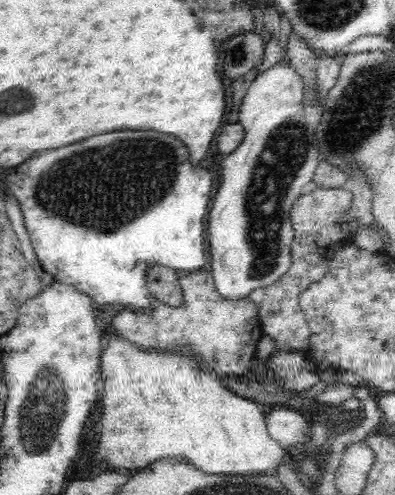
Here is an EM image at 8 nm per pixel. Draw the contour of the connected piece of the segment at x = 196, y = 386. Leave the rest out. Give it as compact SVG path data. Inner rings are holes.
M110 336L106 348L101 352L101 378L104 383L104 392L100 395L104 410L102 411L102 429L100 432L100 444L98 450L92 458L92 464L84 470L85 474L90 474L90 468L104 468L116 466L116 468L146 468L148 464L155 463L156 460L176 458L182 459L186 463L193 464L198 470L206 475L274 475L277 467L282 464L282 458L286 455L283 448L269 435L269 430L264 421L264 414L258 408L255 401L250 401L230 391L226 386L225 379L219 378L210 372L205 372L200 365L200 360L193 358L188 350L174 351L144 351L133 346L128 339L123 336Z

